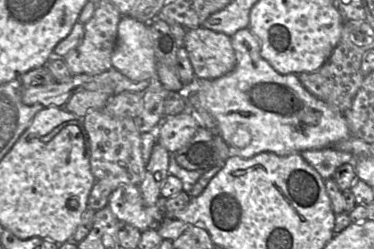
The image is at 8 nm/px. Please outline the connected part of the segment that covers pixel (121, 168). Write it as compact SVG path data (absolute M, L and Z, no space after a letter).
M94 110L83 118L83 125L90 141L91 172L98 182L106 182L112 192L122 185L137 185L145 176L146 164L142 157L141 133L134 119L113 118L104 110Z

